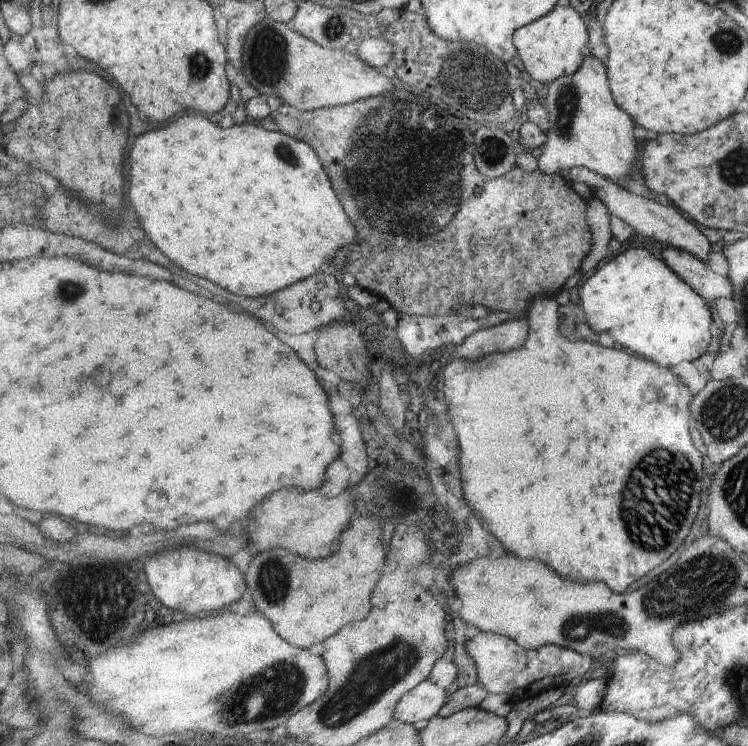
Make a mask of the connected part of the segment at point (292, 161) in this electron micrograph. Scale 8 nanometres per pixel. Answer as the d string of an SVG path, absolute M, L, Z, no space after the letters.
M187 114L187 116L181 116L175 122L171 122L171 126L145 132L143 136L139 136L133 142L133 146L129 150L129 200L133 204L133 210L137 212L139 224L143 226L143 230L147 230L149 240L171 262L175 262L177 266L181 266L183 270L187 270L191 274L217 282L219 286L223 286L239 296L273 294L277 290L285 290L285 288L297 284L299 280L307 280L307 276L309 278L317 276L317 274L323 273L323 268L327 270L327 266L323 266L323 264L327 264L329 260L335 260L341 246L357 240L357 230L353 228L351 220L347 218L335 190L331 188L331 180L329 180L325 168L321 166L317 152L306 142L277 130L267 131L259 124L241 123L241 126L223 130L221 126L213 124L211 120L207 120L201 114Z

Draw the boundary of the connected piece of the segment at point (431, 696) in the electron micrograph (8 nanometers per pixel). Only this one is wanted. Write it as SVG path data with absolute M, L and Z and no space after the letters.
M427 679L401 699L397 704L395 719L409 724L435 719L449 697L445 688Z

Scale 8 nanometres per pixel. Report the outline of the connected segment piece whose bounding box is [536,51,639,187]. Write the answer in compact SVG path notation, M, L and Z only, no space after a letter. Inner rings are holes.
M584 53L584 60L575 74L565 75L549 84L543 103L549 112L551 128L546 133L545 146L536 153L538 169L552 175L583 167L622 187L627 176L639 173L638 164L633 162L637 156L633 124L611 100L605 68L589 53Z

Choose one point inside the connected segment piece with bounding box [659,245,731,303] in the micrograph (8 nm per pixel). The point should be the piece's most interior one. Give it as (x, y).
(708, 285)

